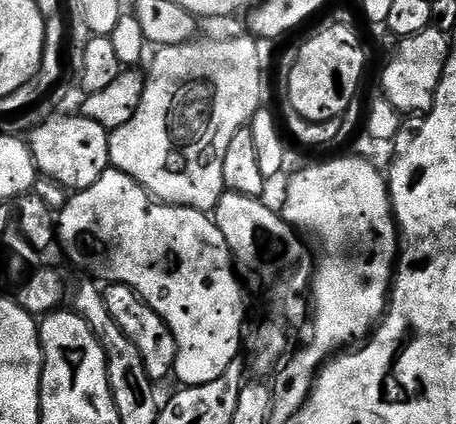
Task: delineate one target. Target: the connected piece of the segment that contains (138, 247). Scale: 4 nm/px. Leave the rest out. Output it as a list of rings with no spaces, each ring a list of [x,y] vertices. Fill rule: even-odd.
[[[112,169],[105,171],[103,177],[99,177],[99,181],[95,181],[95,185],[91,185],[85,191],[76,192],[72,198],[73,200],[62,209],[61,215],[59,211],[55,219],[56,242],[59,244],[59,247],[61,243],[62,249],[69,254],[70,261],[75,266],[82,267],[85,271],[90,271],[94,275],[90,275],[94,280],[102,281],[101,279],[105,279],[104,282],[106,284],[126,283],[128,287],[135,289],[135,293],[139,293],[139,297],[147,305],[151,305],[151,309],[155,309],[155,313],[159,313],[159,317],[163,317],[163,321],[167,321],[167,325],[177,342],[175,379],[178,379],[178,384],[186,387],[198,387],[223,377],[223,373],[227,373],[227,369],[231,369],[231,365],[238,362],[239,356],[237,354],[240,351],[242,354],[243,351],[241,334],[245,331],[245,291],[241,288],[242,280],[235,270],[233,254],[229,251],[229,246],[223,237],[223,233],[219,233],[217,223],[213,220],[212,214],[196,211],[190,207],[175,207],[172,203],[160,202],[154,199],[145,188],[140,187],[130,175]]]

